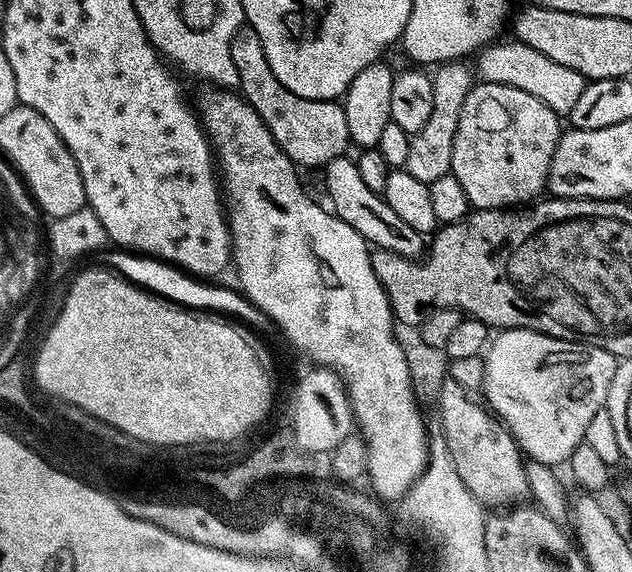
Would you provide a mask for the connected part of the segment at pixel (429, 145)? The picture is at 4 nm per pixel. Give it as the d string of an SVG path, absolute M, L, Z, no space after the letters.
M451 60L440 65L432 77L435 94L431 97L431 114L423 130L410 135L404 167L404 171L427 185L435 182L435 178L452 173L451 154L455 150L455 130L459 130L459 110L463 110L463 102L467 102L467 94L475 83L472 70L461 60Z

